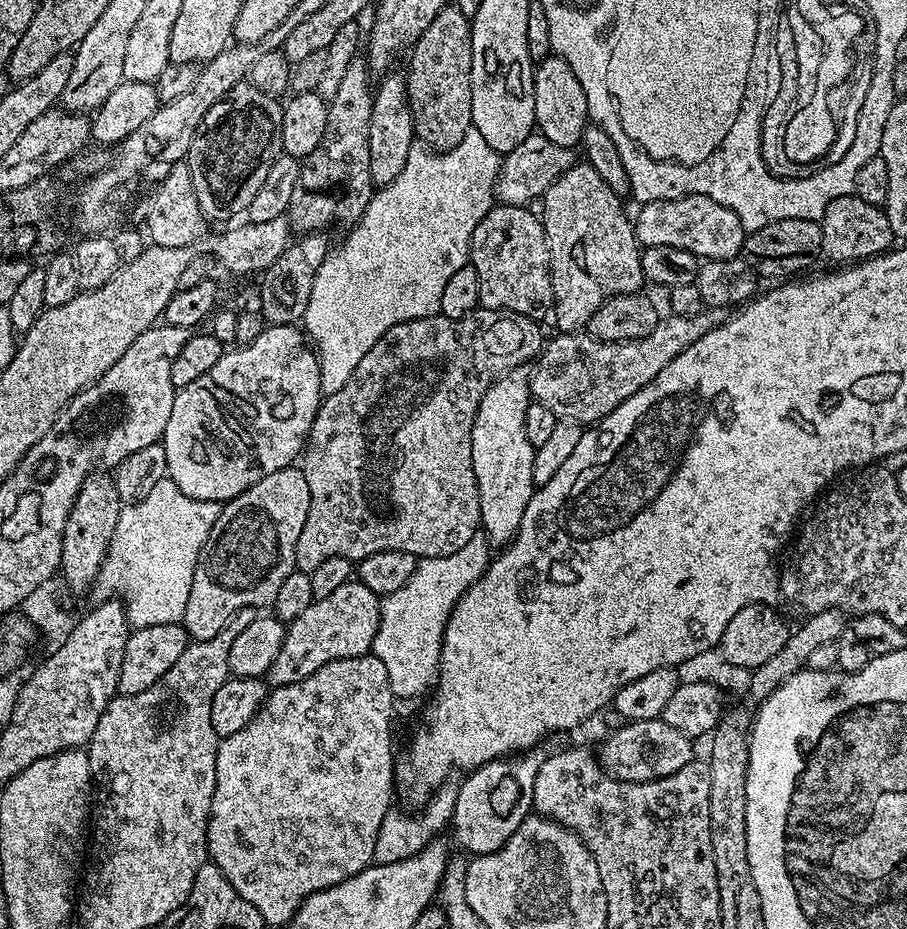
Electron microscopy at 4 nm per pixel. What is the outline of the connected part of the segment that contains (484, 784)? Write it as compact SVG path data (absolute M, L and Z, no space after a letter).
M528 750L523 754L513 754L507 758L492 760L489 764L483 764L481 768L469 771L468 776L456 789L456 805L454 806L453 818L450 823L450 833L465 848L472 852L473 857L485 856L502 846L522 826L522 822L533 811L532 799L534 798L534 778L542 766L545 753L540 750Z

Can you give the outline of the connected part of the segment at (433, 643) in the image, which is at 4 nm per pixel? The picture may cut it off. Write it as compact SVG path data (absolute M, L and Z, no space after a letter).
M478 530L470 542L454 550L454 554L423 557L414 574L410 574L410 582L381 599L378 634L374 634L371 655L386 666L390 690L397 701L412 700L435 685L446 622L458 598L486 571L489 559L488 538Z

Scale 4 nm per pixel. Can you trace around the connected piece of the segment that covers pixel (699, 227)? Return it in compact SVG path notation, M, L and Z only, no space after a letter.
M687 196L677 200L659 200L639 205L640 213L634 216L636 242L644 248L650 246L678 246L690 250L701 261L735 260L743 253L746 235L738 214L722 202L705 196Z

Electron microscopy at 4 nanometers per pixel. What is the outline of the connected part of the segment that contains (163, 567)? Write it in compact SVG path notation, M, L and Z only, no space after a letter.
M167 478L160 480L158 486L154 486L146 498L142 498L142 502L121 507L118 526L114 526L108 552L100 567L98 588L100 584L105 597L122 601L133 629L183 621L186 598L190 598L190 582L194 582L194 566L214 522L218 522L220 509L221 505L215 500L199 500L182 494L176 483Z

